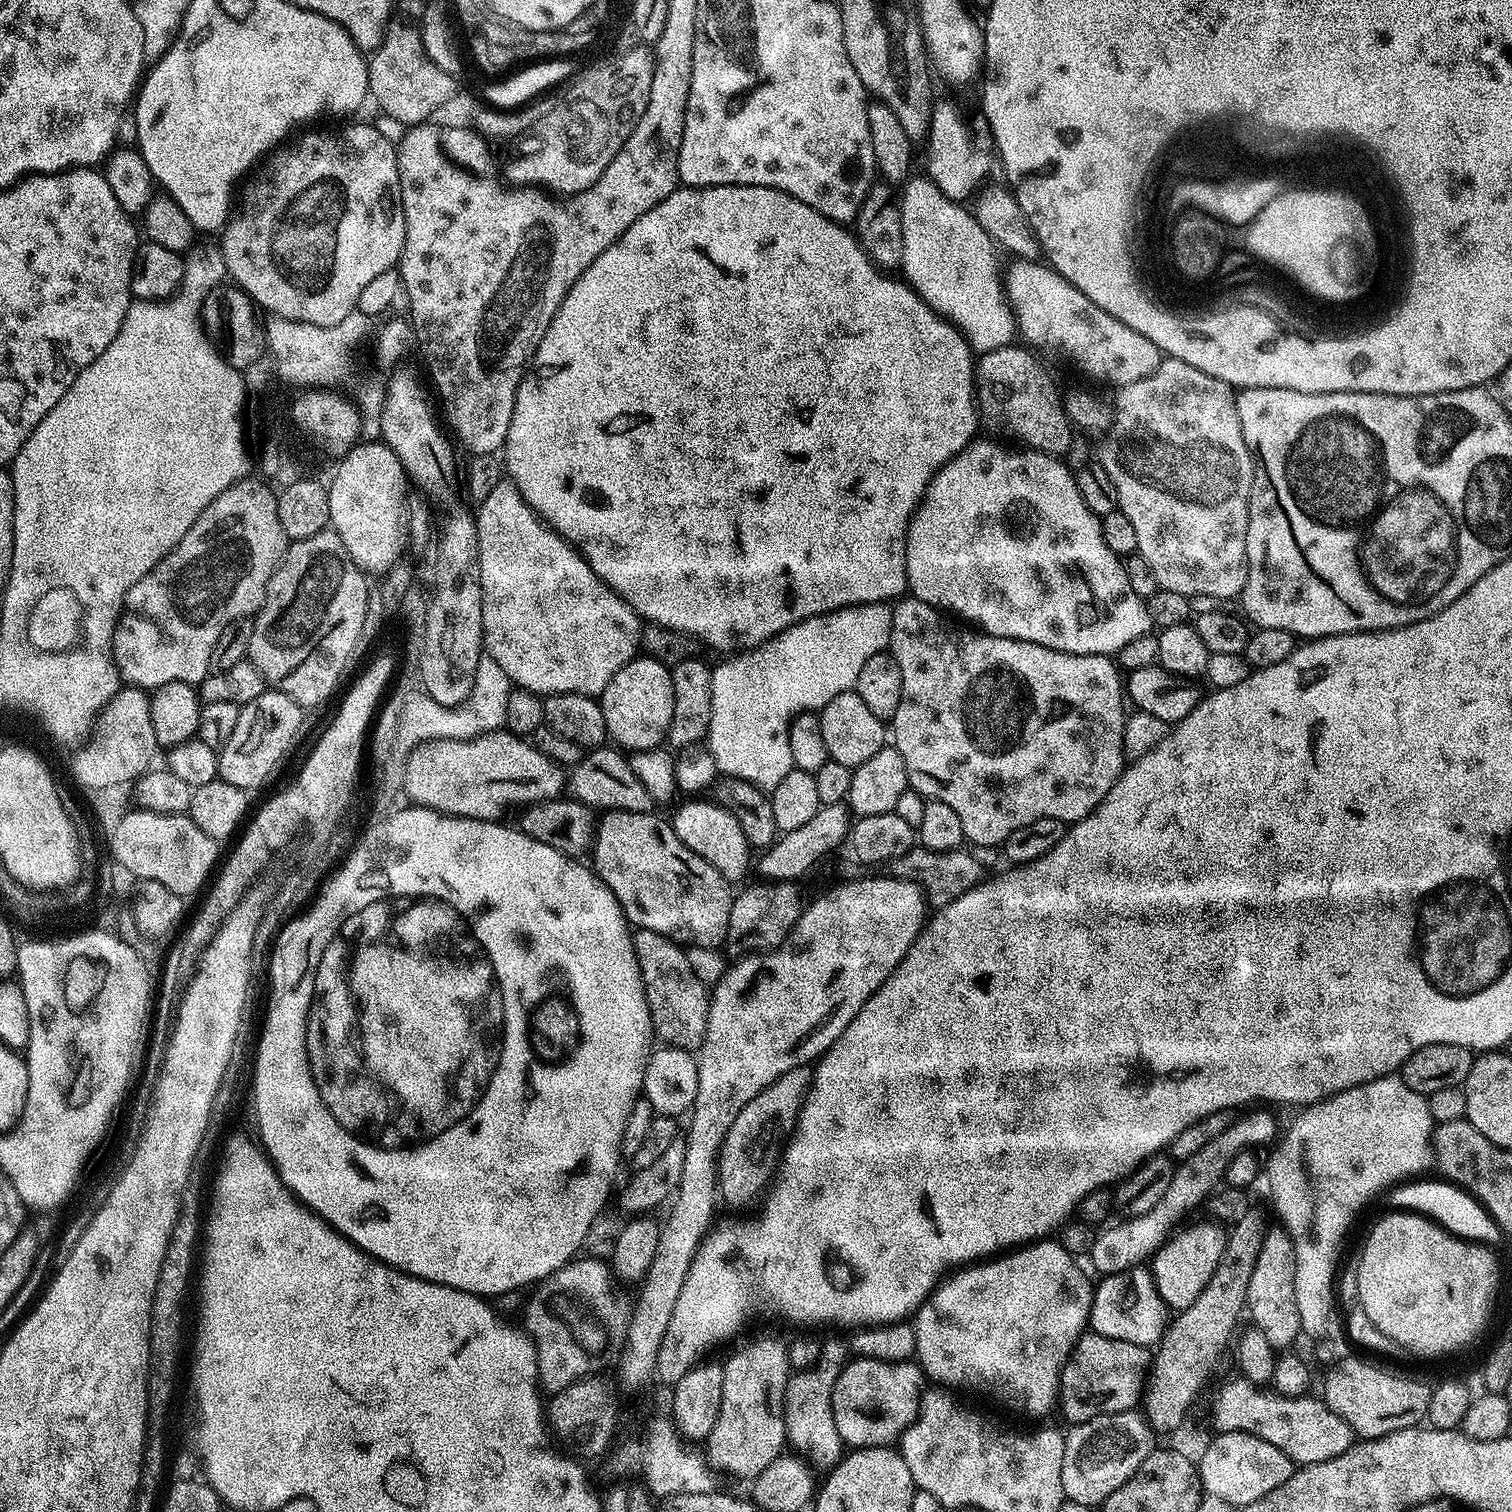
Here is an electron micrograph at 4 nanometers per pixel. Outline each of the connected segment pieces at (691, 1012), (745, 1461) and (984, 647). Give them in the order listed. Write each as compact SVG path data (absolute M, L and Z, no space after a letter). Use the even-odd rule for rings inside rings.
M641 928L633 935L632 945L642 974L653 1033L659 1039L661 1036L665 1045L695 1053L702 1046L706 1034L709 989L694 978L694 970L690 970L690 962L686 962L684 948L675 940L667 940L662 934Z
M756 1340L745 1346L741 1352L723 1361L724 1377L722 1378L722 1406L718 1410L718 1418L714 1422L714 1430L710 1430L706 1441L706 1464L709 1469L717 1468L728 1476L737 1476L740 1480L751 1482L756 1479L770 1462L774 1462L782 1454L786 1444L784 1435L784 1391L788 1385L790 1365L788 1348L774 1340Z
M915 598L901 599L892 610L888 648L898 662L898 670L902 670L902 702L898 702L898 714L894 714L890 721L890 740L898 754L902 754L902 762L906 762L911 791L930 800L946 802L946 806L953 808L954 814L958 814L962 822L964 838L969 845L1003 845L1005 838L1014 834L1018 826L1027 826L1038 818L1058 818L1066 826L1075 824L1077 820L1085 820L1100 805L1102 798L1110 794L1110 786L1120 780L1120 773L1126 767L1122 742L1126 719L1126 688L1117 661L1106 656L1083 656L1050 650L1034 642L989 636L979 630L960 632L955 636L948 632L943 618L941 609Z

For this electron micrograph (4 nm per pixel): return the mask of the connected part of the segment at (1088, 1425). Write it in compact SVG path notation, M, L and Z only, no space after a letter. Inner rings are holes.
M1139 1411L1115 1412L1073 1424L1064 1437L1062 1490L1073 1504L1099 1506L1142 1466L1154 1447L1153 1429Z

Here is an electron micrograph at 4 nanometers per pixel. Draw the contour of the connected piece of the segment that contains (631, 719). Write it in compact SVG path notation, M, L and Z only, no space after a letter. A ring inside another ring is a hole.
M643 654L637 655L636 659L622 666L614 678L610 678L606 690L600 693L598 699L613 745L634 753L659 748L665 743L670 718L674 714L674 686L669 665Z

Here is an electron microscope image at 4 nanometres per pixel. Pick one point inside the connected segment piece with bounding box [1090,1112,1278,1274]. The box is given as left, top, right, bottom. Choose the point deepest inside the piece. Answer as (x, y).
(1126, 1245)

